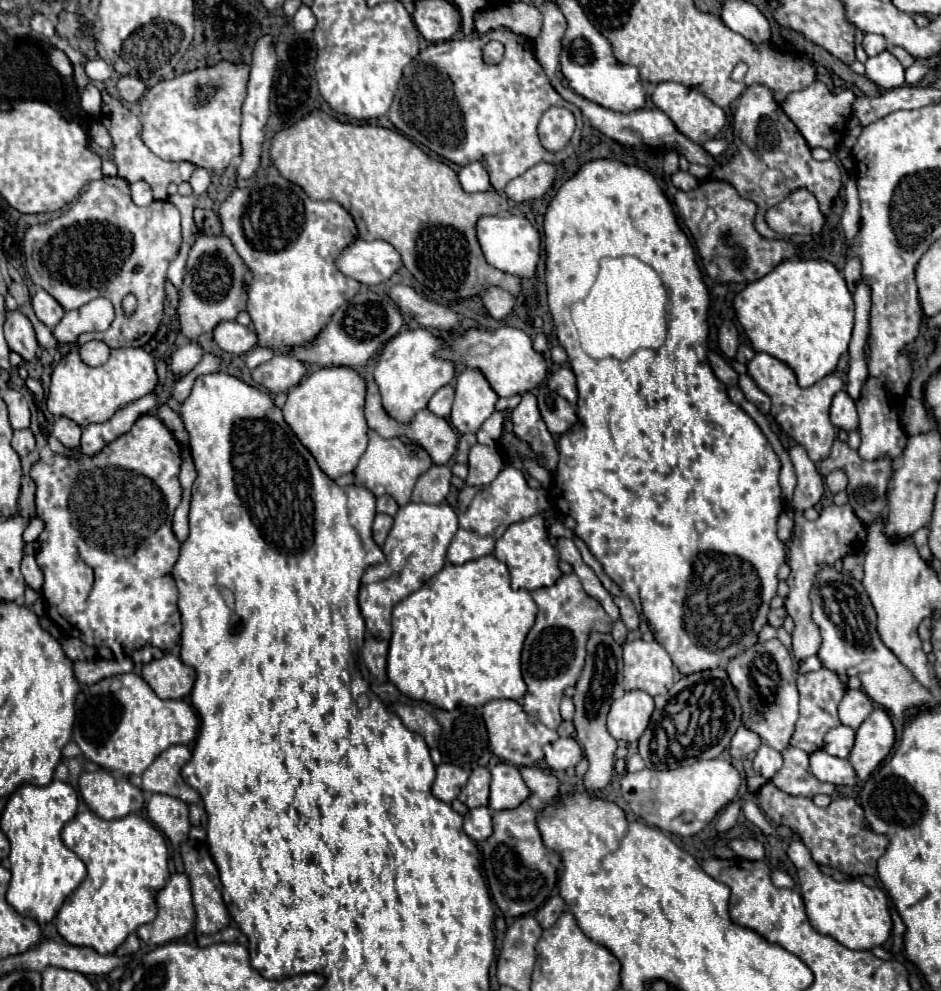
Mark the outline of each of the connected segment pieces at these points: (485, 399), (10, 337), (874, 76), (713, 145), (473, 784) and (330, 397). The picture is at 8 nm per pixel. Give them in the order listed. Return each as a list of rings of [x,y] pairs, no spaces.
[[[465,369],[457,377],[455,401],[451,409],[451,425],[461,433],[477,433],[485,419],[495,411],[497,393],[487,385],[487,379],[473,369]]]
[[[9,311],[5,321],[5,339],[11,351],[19,353],[27,363],[35,363],[41,357],[41,349],[35,337],[31,321],[19,311]]]
[[[887,49],[875,57],[869,57],[865,69],[865,75],[883,89],[895,89],[905,85],[905,69],[899,59]]]
[[[711,139],[711,141],[705,141],[705,143],[703,143],[703,149],[705,149],[709,155],[713,155],[713,157],[721,155],[721,153],[725,151],[725,147],[727,147],[727,143],[725,143],[725,141],[719,141],[719,139]]]
[[[485,767],[473,769],[467,783],[465,783],[465,787],[459,793],[459,801],[465,803],[469,809],[487,805],[487,801],[489,801],[489,783],[491,783],[491,775]]]
[[[325,367],[307,375],[297,387],[293,387],[283,405],[285,423],[297,435],[297,439],[315,457],[319,469],[329,477],[351,473],[359,457],[367,449],[367,423],[363,417],[365,381],[359,373],[347,367]]]

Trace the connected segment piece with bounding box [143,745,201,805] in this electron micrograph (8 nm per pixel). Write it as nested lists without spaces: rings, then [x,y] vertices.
[[[187,745],[169,747],[143,773],[143,789],[151,793],[163,793],[169,797],[177,797],[189,805],[201,803],[199,793],[191,789],[181,777],[181,769],[189,763],[189,759],[191,759],[191,751]]]

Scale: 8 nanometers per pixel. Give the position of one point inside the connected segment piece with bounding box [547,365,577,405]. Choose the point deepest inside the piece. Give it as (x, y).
(563, 381)

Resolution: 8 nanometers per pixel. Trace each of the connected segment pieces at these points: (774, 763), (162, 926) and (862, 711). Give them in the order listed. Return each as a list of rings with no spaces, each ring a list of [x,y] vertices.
[[[761,745],[757,749],[757,755],[753,759],[755,773],[763,775],[765,779],[773,779],[779,773],[781,767],[783,767],[783,757],[781,757],[779,751],[775,751],[775,749],[767,747],[767,745]]]
[[[173,873],[163,889],[155,895],[157,915],[151,923],[137,929],[145,945],[157,947],[185,937],[195,923],[191,885],[185,873]]]
[[[849,689],[839,703],[839,719],[843,725],[851,729],[859,729],[859,725],[871,715],[873,701],[867,697],[865,691]]]

